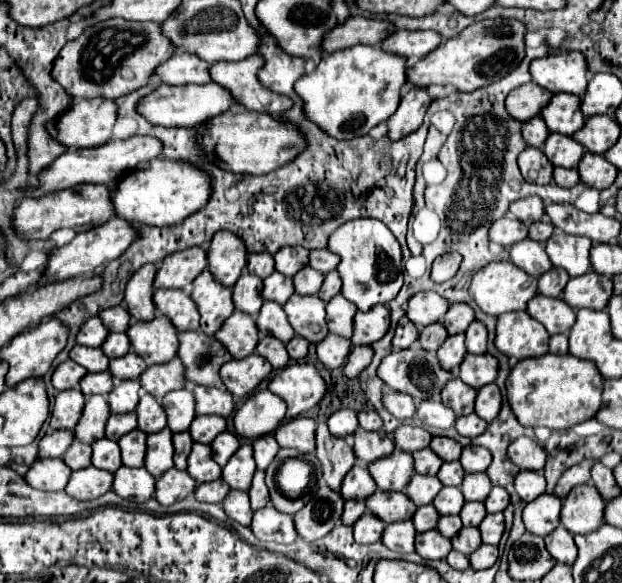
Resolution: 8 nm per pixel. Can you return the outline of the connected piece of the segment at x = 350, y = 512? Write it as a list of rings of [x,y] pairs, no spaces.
[[[346,500],[344,504],[344,514],[342,514],[342,522],[346,526],[354,526],[356,520],[364,514],[364,502],[362,500]]]

